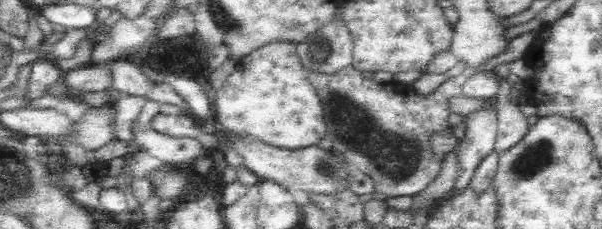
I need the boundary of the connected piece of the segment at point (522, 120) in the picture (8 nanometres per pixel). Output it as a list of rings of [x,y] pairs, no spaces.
[[[506,77],[499,79],[498,129],[493,152],[499,155],[517,145],[528,133],[530,125],[517,104],[511,103],[511,87]]]

